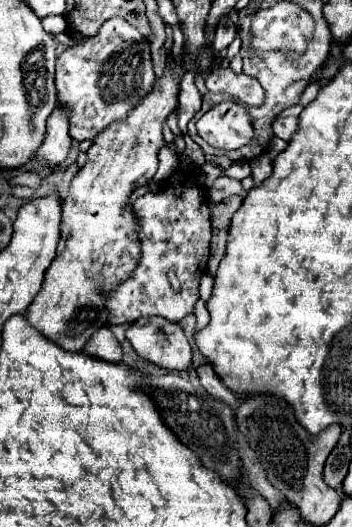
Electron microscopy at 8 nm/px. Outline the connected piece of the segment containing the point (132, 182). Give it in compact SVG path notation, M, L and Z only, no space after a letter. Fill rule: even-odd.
M183 54L183 66L179 66L175 60L167 66L165 74L157 78L157 90L129 114L129 118L121 122L113 122L113 126L107 126L105 132L101 132L91 148L87 150L87 162L77 172L77 176L71 182L69 196L63 202L63 222L61 222L61 242L57 246L57 256L51 262L51 266L45 272L43 286L31 306L27 308L29 322L45 334L49 340L57 342L65 350L83 350L87 340L107 324L109 310L105 306L107 296L117 290L121 282L125 282L133 270L139 264L141 258L141 240L139 240L139 218L133 212L131 194L135 188L145 186L153 174L157 172L157 154L165 146L161 126L163 120L175 110L177 96L179 96L179 82L183 76L183 70L189 70L185 66L185 54Z

